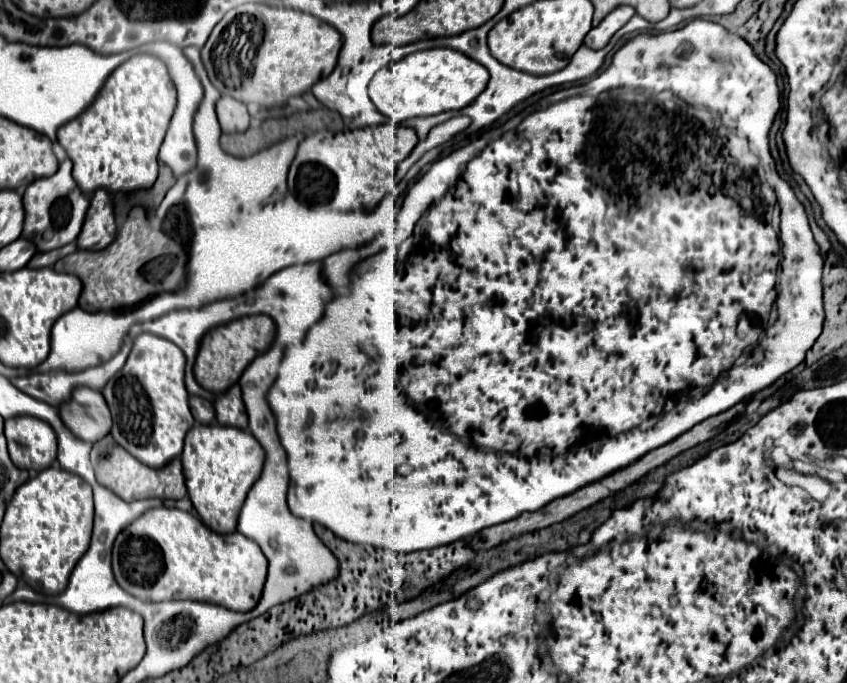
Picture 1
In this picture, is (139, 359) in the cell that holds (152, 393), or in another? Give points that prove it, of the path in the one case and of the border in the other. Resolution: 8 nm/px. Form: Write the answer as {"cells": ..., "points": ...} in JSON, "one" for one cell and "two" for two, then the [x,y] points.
{"cells":"one","points":[[149,374]]}

